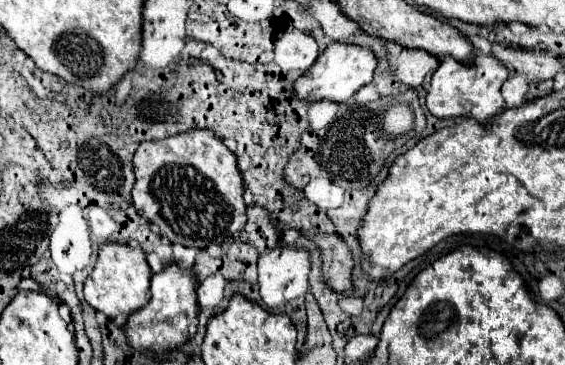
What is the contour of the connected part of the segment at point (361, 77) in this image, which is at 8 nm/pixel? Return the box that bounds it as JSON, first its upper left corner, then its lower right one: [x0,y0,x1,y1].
[294,43,376,103]

